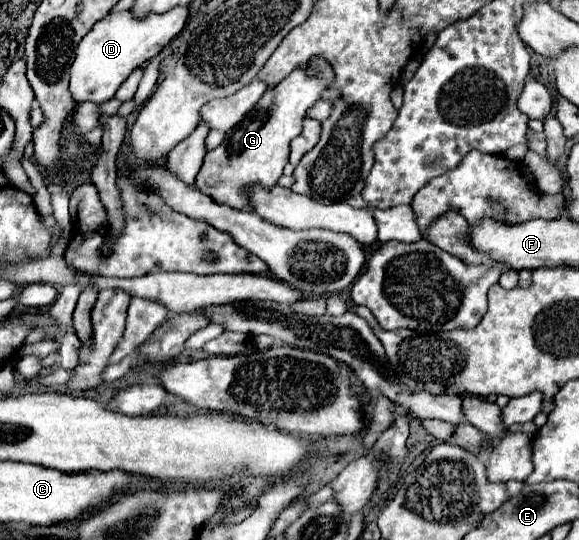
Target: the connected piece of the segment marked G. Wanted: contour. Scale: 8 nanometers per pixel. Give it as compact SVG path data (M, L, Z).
M314 57L310 61L310 69L314 71L314 75L300 67L294 69L276 87L268 89L256 103L256 107L248 113L248 117L242 119L234 129L230 129L216 149L206 153L204 165L196 177L196 187L202 193L234 209L248 209L248 201L242 195L242 189L246 185L262 183L264 187L270 187L280 179L282 169L288 163L290 141L300 135L308 109L322 97L322 93L334 81L334 71L326 63L326 59Z

